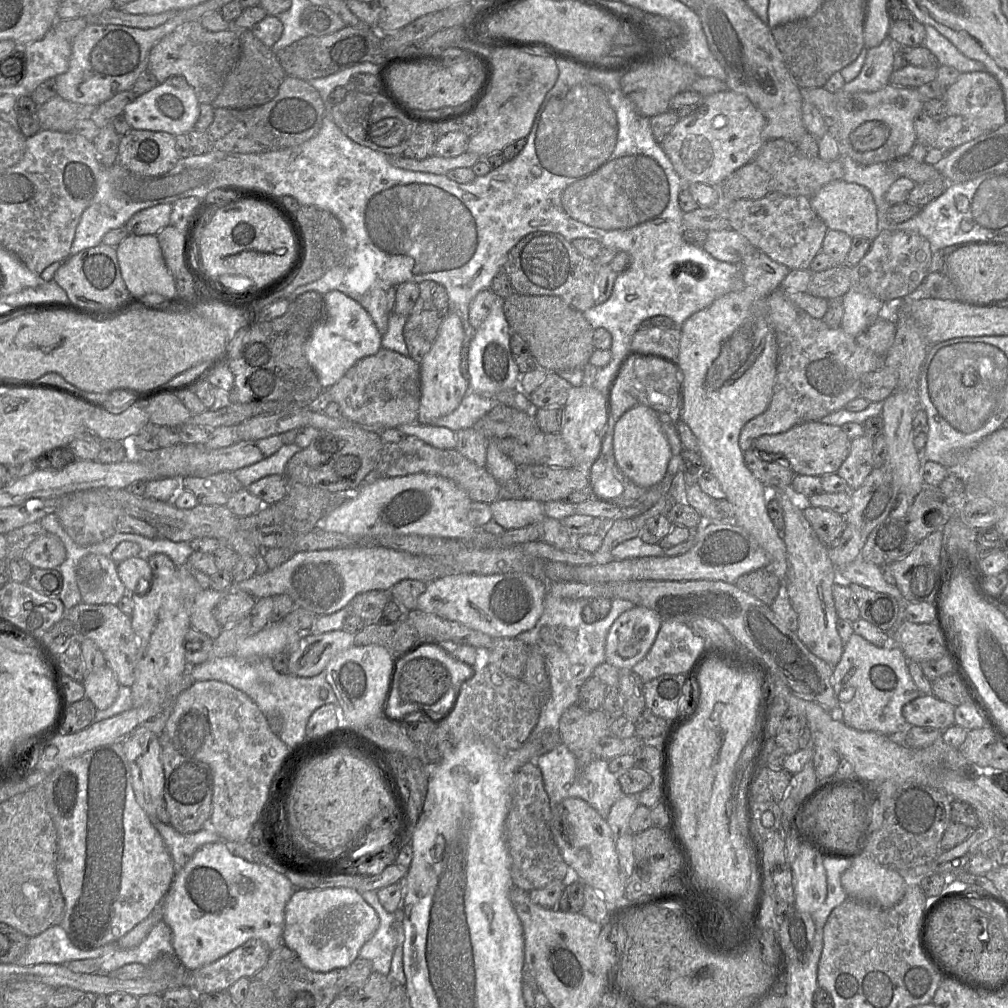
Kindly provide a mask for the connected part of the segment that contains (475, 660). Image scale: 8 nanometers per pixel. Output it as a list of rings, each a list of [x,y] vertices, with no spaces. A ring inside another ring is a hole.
[[[452,641],[423,642],[415,651],[397,661],[384,704],[385,717],[400,722],[417,710],[437,717],[446,715],[455,707],[462,684],[474,675],[475,668],[472,666],[488,664],[488,661],[485,662],[487,652]]]

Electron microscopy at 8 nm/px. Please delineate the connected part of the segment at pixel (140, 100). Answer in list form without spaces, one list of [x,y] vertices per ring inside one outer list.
[[[170,77],[127,104],[123,115],[132,129],[166,132],[173,136],[190,132],[199,116],[200,102],[183,77]]]

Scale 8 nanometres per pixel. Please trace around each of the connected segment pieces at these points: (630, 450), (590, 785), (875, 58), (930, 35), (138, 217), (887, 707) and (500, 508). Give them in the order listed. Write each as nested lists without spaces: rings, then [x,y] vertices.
[[[635,406],[616,422],[613,433],[614,458],[618,468],[635,484],[652,487],[663,480],[671,457],[659,414],[646,406]]]
[[[560,744],[534,762],[542,772],[544,788],[548,794],[551,808],[567,798],[580,798],[592,806],[604,819],[607,819],[612,806],[625,794],[622,792],[618,777],[610,772],[609,761],[593,760],[585,770],[578,770],[574,754]]]
[[[890,37],[873,48],[869,48],[859,75],[843,85],[846,92],[874,92],[889,84],[894,71],[893,61],[896,44]]]
[[[927,24],[924,27],[926,36],[922,46],[935,55],[939,65],[953,67],[960,73],[986,71],[983,63],[967,58],[934,27]]]
[[[158,204],[135,213],[125,224],[129,235],[156,235],[170,225],[172,204]]]
[[[854,633],[845,644],[839,663],[833,668],[832,686],[838,702],[838,717],[848,727],[862,732],[876,732],[888,736],[906,731],[911,725],[904,719],[902,708],[923,695],[909,673],[908,661],[899,647],[891,643],[886,647],[877,647]]]
[[[498,499],[489,505],[493,520],[506,531],[539,524],[546,517],[544,503],[532,499]]]

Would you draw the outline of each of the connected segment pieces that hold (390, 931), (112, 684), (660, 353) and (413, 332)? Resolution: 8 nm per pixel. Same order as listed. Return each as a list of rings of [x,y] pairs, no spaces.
[[[367,891],[361,894],[375,910],[379,923],[372,937],[360,948],[358,956],[371,962],[373,972],[388,976],[397,946],[396,916],[384,909],[376,892]]]
[[[107,665],[87,673],[82,684],[85,697],[94,704],[97,710],[109,708],[116,700],[120,688],[114,672]]]
[[[649,327],[638,330],[631,341],[631,356],[654,357],[676,364],[679,354],[681,333],[677,327],[662,329]]]
[[[426,309],[419,314],[408,316],[404,326],[404,339],[409,356],[420,363],[430,351],[440,329],[444,313],[436,309]]]

